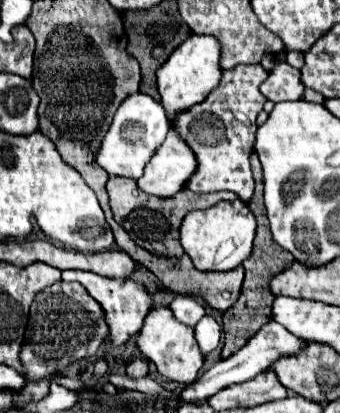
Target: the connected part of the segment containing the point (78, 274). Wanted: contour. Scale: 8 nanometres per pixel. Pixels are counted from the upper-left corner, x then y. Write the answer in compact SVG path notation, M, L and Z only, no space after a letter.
M64 270L62 280L80 282L90 292L90 296L96 298L96 302L102 304L102 308L106 312L106 322L110 326L110 340L114 344L124 344L126 340L134 338L140 332L142 322L144 322L144 318L146 318L146 314L150 312L150 306L152 306L152 298L146 294L144 284L140 284L132 278L128 278L128 280L104 278L104 276L98 276L94 272L84 272L84 270Z

